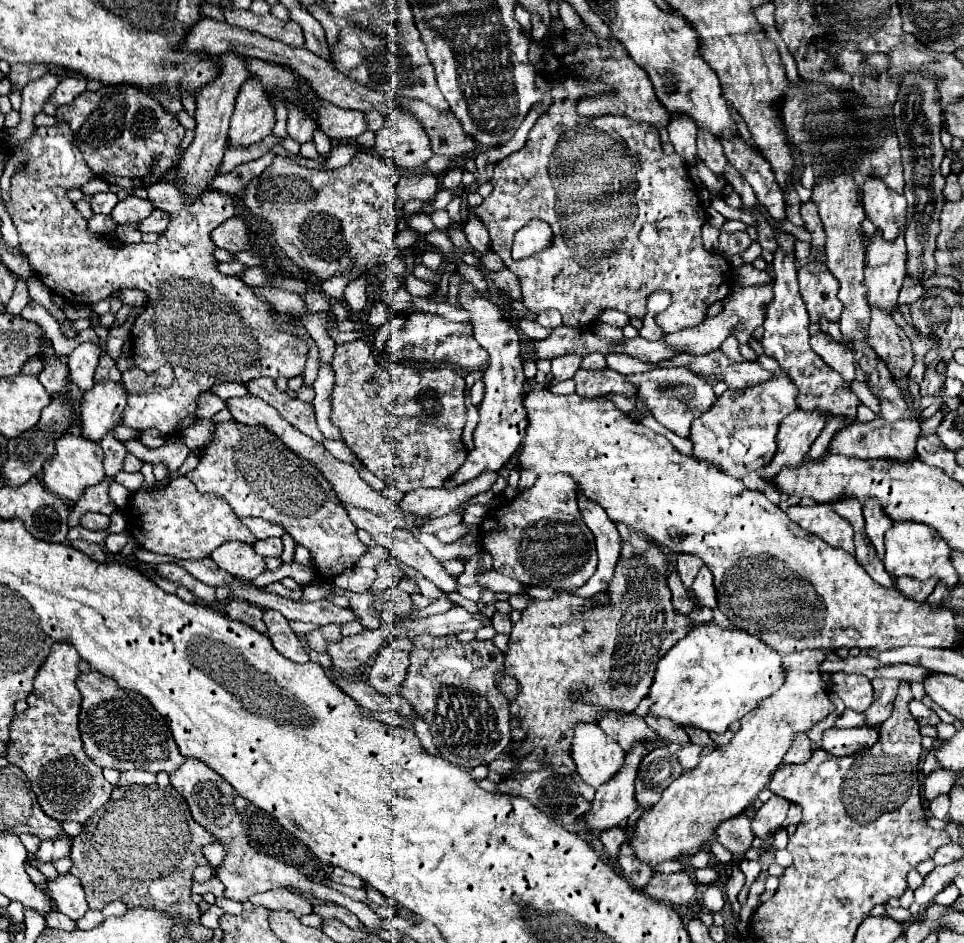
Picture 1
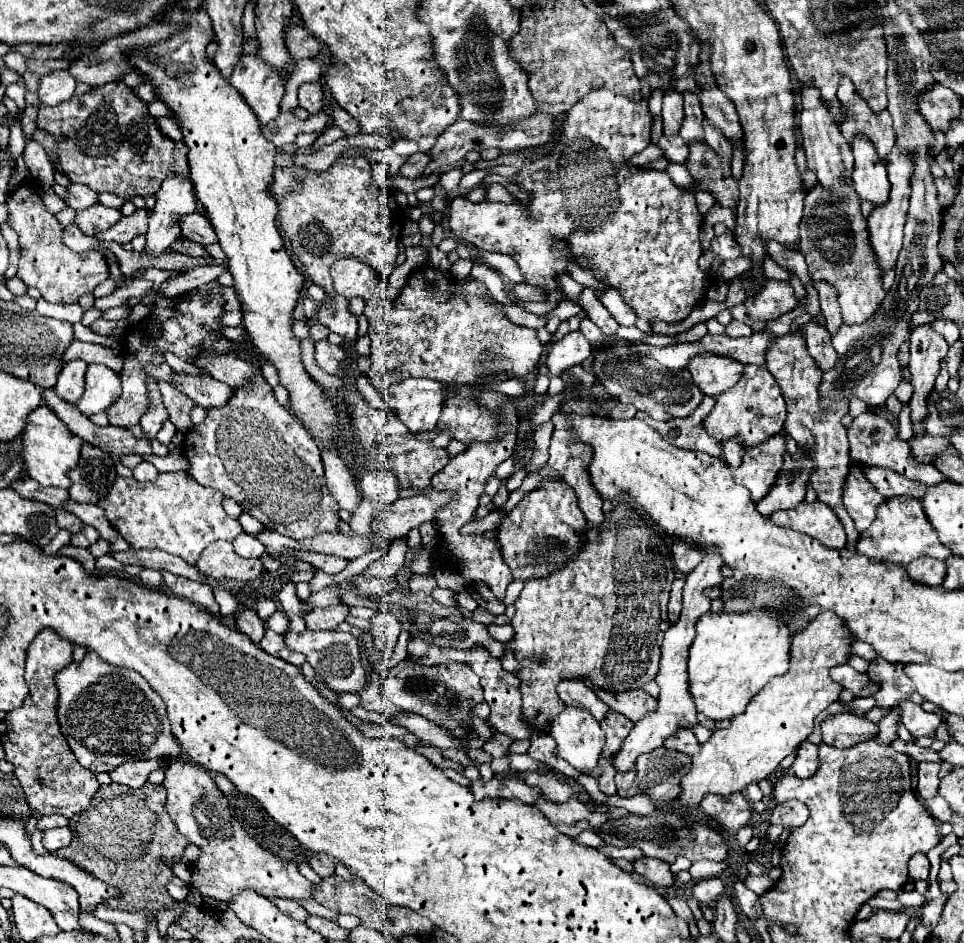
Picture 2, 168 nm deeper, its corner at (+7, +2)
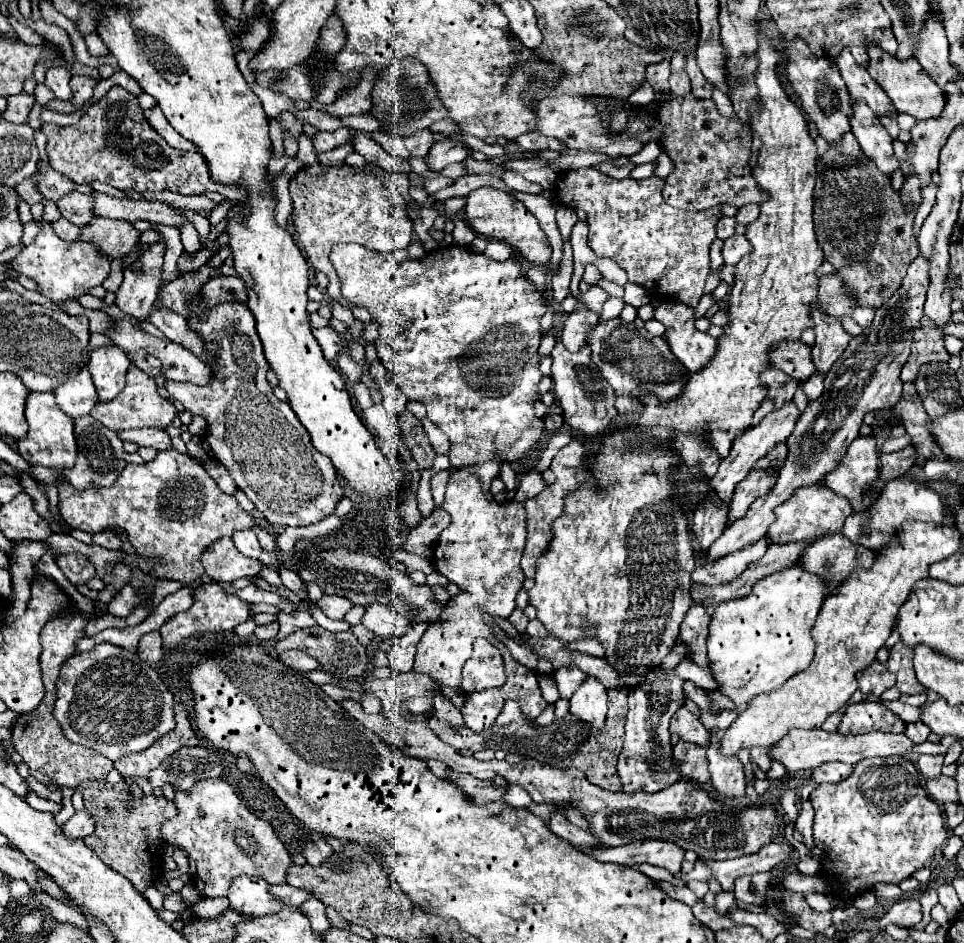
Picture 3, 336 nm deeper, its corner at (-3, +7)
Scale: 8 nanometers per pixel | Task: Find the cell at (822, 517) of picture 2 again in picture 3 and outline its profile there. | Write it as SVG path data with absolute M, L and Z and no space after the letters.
M812 485L812 487L800 487L794 491L794 495L778 505L774 511L776 521L770 525L766 537L770 543L792 543L792 541L804 541L810 537L822 537L822 535L834 535L842 531L844 519L852 515L850 503L846 497L838 497L832 489L826 489L824 485Z

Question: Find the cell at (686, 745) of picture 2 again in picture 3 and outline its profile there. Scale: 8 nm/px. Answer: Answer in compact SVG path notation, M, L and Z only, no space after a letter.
M684 705L674 713L672 723L670 723L670 731L678 733L682 741L690 741L700 747L710 745L710 731L700 723L698 715L688 711Z

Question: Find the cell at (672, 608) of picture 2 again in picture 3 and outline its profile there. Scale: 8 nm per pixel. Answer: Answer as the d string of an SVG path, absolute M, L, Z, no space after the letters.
M692 605L680 627L680 637L690 645L690 657L700 667L710 665L710 661L706 661L708 625L710 625L710 617L706 609L702 605Z

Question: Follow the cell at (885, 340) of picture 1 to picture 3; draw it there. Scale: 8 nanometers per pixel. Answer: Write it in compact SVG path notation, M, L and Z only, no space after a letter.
M844 133L838 145L830 145L824 155L816 161L816 187L814 187L814 227L820 247L824 249L826 261L838 267L838 275L844 279L848 291L858 297L862 307L884 305L902 285L908 265L918 257L918 243L914 237L914 213L902 209L898 191L892 189L890 177L878 173L878 167L862 153L856 137Z

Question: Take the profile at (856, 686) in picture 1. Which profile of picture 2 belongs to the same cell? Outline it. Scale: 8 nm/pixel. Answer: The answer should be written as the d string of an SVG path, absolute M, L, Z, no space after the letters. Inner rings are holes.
M849 664L838 665L830 670L831 677L839 682L844 689L851 691L856 697L870 697L870 692L876 692L874 684L870 684L867 673L861 673L852 668ZM870 684L870 686L868 686ZM866 688L868 690L862 690Z

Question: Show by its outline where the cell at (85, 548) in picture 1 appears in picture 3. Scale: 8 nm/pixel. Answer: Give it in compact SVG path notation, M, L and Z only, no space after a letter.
M80 553L60 555L60 557L56 557L56 565L62 569L62 573L66 575L66 579L68 579L72 585L88 583L88 581L96 575L94 565L88 561L88 557L80 555Z

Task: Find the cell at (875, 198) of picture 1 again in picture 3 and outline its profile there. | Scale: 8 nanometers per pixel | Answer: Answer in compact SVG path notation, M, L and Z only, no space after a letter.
M852 101L850 125L866 157L870 157L880 171L890 175L898 167L898 159L894 157L892 149L892 137L886 129L880 129L878 117L864 101Z

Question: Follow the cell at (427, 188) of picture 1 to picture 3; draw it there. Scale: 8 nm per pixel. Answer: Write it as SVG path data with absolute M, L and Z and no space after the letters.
M442 139L438 141L428 157L426 157L426 165L432 169L432 171L442 171L446 165L450 163L458 163L458 161L464 161L468 157L468 147L456 139Z

